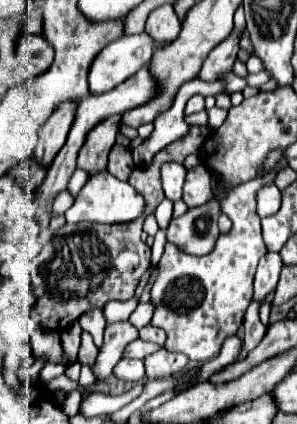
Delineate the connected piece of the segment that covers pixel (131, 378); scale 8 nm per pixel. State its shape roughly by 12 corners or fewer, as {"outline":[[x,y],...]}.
{"outline":[[122,358],[114,376],[126,382],[146,378],[144,362]]}

